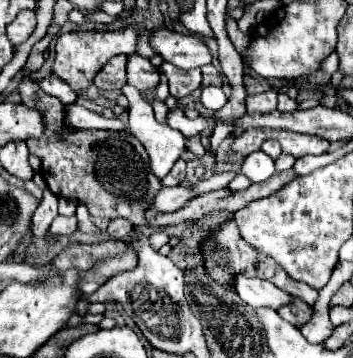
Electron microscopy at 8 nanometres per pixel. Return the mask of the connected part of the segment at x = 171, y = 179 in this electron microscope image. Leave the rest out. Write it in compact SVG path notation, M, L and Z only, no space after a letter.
M178 159L176 161L176 165L172 167L172 171L162 179L162 185L178 185L178 183L182 183L184 181L184 177L186 177L186 163L184 163L184 159Z

